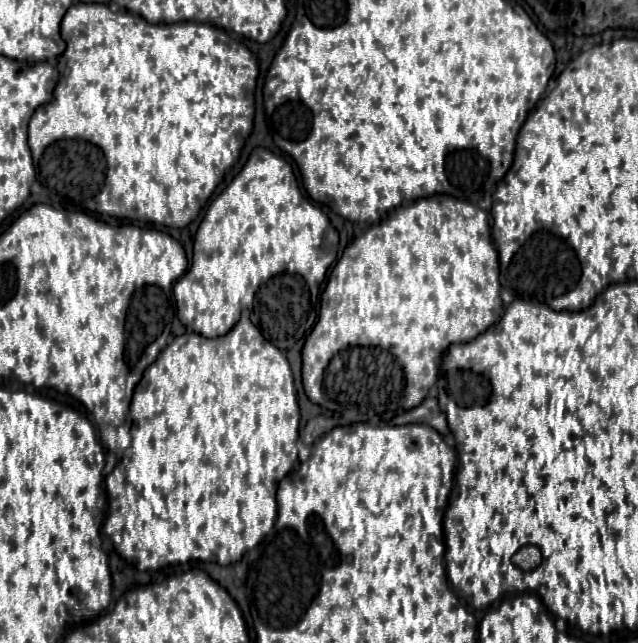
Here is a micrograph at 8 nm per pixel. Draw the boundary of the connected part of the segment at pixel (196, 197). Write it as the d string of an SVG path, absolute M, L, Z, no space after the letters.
M76 3L68 9L60 25L62 39L66 41L66 51L58 59L58 85L54 89L54 101L38 107L28 125L28 143L32 149L36 165L36 203L50 203L52 207L64 211L82 211L110 215L116 219L130 219L138 215L146 223L160 223L166 227L184 227L206 207L216 185L224 173L236 163L242 153L246 139L254 125L254 91L258 79L258 63L250 49L236 43L224 29L208 23L172 23L172 25L152 25L134 13L112 13L106 5L98 3Z

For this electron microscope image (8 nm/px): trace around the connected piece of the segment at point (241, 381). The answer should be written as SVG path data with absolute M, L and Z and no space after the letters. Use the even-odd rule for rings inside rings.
M242 315L242 319L238 321L238 327L234 327L230 335L224 335L218 339L206 339L196 333L175 337L162 351L162 355L156 359L156 363L152 363L144 372L142 381L138 383L134 391L130 417L132 418L130 452L124 453L116 469L105 477L106 490L110 491L110 498L106 523L102 527L102 531L110 538L116 551L130 565L134 565L140 571L156 571L168 565L182 565L182 563L188 563L190 559L196 559L196 561L210 561L210 563L218 563L226 567L240 561L246 551L254 549L270 533L278 515L278 503L276 503L278 481L290 475L298 463L296 441L298 441L298 427L300 427L300 409L296 401L296 389L294 389L294 379L292 379L292 369L288 359L272 343L268 343L262 337L262 333L250 323L248 315ZM248 467L252 467L252 473L254 473L252 477L242 475Z

